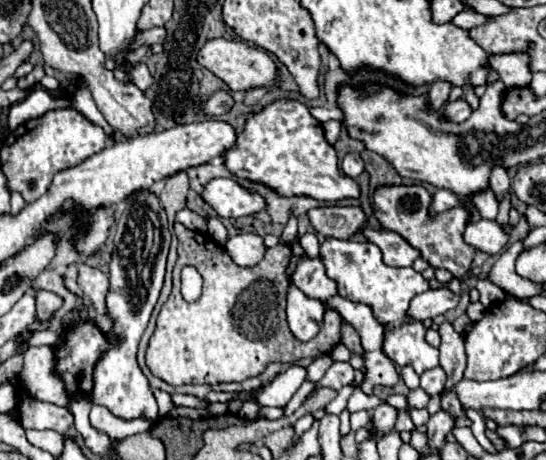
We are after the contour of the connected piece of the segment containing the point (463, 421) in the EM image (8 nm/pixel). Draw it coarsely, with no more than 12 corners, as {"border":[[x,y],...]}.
{"border":[[453,392],[441,396],[441,408],[457,418],[455,426],[471,426]]}

